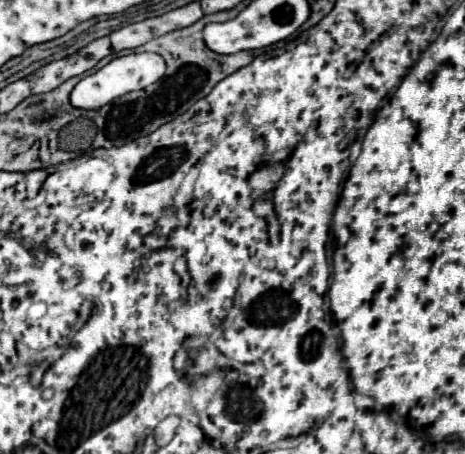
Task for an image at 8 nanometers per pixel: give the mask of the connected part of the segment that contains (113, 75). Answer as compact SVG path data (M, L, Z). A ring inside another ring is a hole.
M152 52L118 56L112 62L108 62L106 66L102 66L100 70L96 70L94 74L82 78L74 86L74 90L70 92L70 104L74 108L80 108L80 110L98 110L100 106L108 104L108 100L114 100L114 98L118 98L122 94L142 90L142 88L154 84L156 80L160 80L164 76L164 70L166 70L166 64L164 64L162 56L152 54Z

